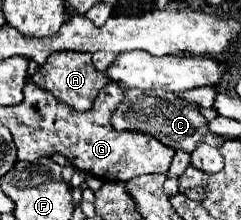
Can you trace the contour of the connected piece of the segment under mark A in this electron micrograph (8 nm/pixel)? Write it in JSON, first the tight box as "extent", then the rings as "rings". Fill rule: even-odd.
{"extent":[29,51,109,111],"rings":[[[57,51],[35,71],[35,75],[29,81],[35,83],[37,87],[41,87],[43,91],[53,93],[67,107],[71,107],[75,111],[89,111],[93,107],[97,93],[109,83],[109,77],[93,67],[89,53]]]}

